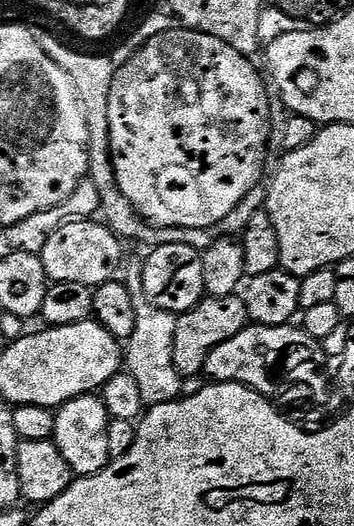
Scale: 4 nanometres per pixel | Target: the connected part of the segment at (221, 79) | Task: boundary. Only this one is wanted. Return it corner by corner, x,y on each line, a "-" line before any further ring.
196,40
196,52
194,54
186,54
185,56
172,56
168,52
147,52
145,48
140,48
135,53
132,60
125,65
124,68
117,74
115,83
118,85
113,87
111,99
114,101
115,108
111,113
111,124
109,126
109,134
111,136
111,165
116,171
116,182
122,190
122,194
126,196
136,208
136,211
140,213
140,217
143,220
147,220
149,224
154,228
168,228
168,227
182,227
189,228
191,230
197,230
197,228
212,228
215,224
223,225
228,219
228,215
237,211
241,206
240,203
247,198
248,192
252,192
256,188
256,183
264,176
264,155
268,152
268,135
271,134
272,128
268,125
268,92
264,89
265,77
259,76
256,73
256,68
252,65
253,61
244,57
240,53
233,54
233,52
224,52
224,48
216,48
216,40

